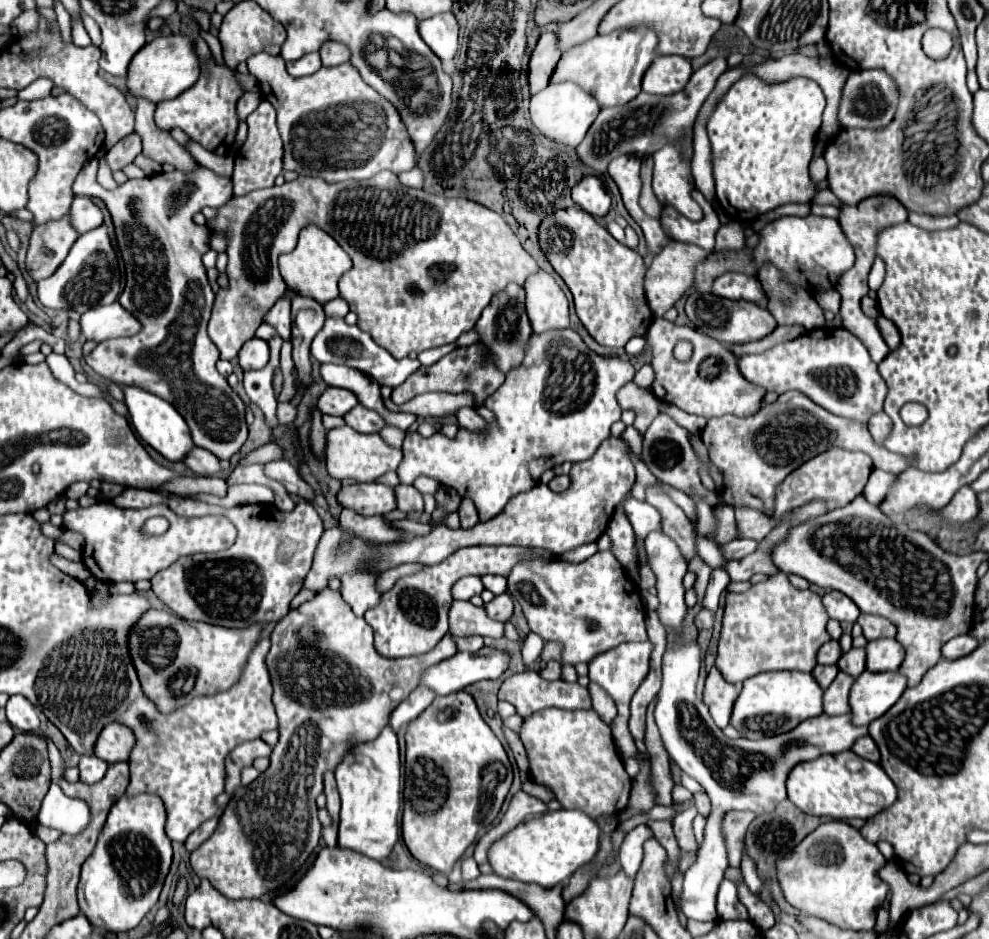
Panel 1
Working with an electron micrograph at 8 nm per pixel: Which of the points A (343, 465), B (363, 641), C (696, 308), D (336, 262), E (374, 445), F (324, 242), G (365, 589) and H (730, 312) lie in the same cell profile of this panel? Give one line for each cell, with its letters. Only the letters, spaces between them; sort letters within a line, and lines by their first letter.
A E
B
C H
D F
G

